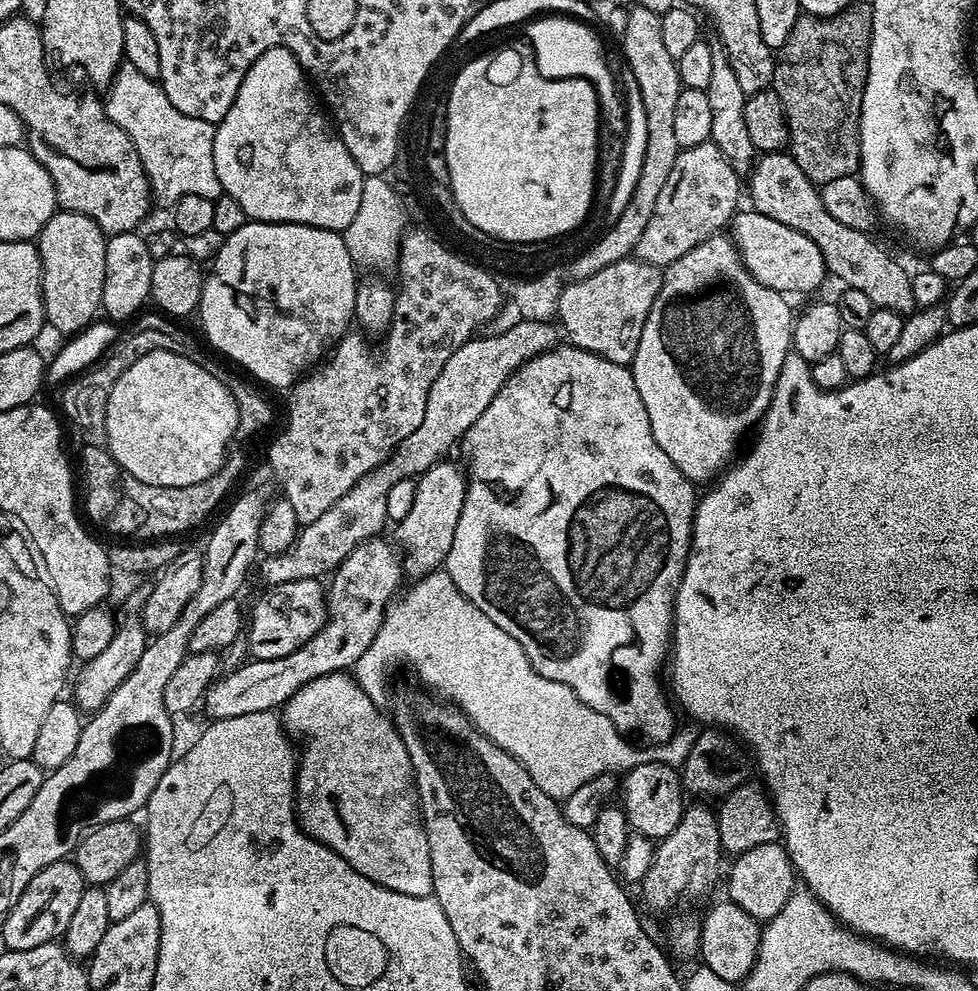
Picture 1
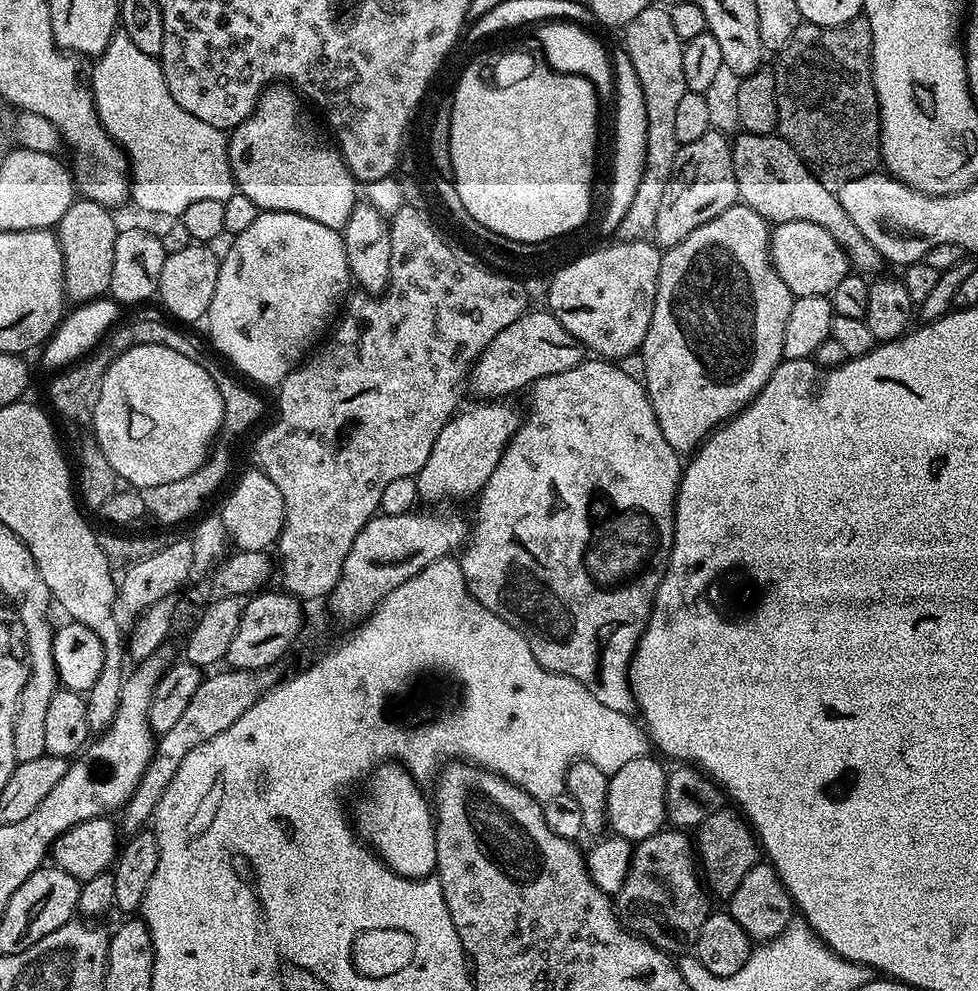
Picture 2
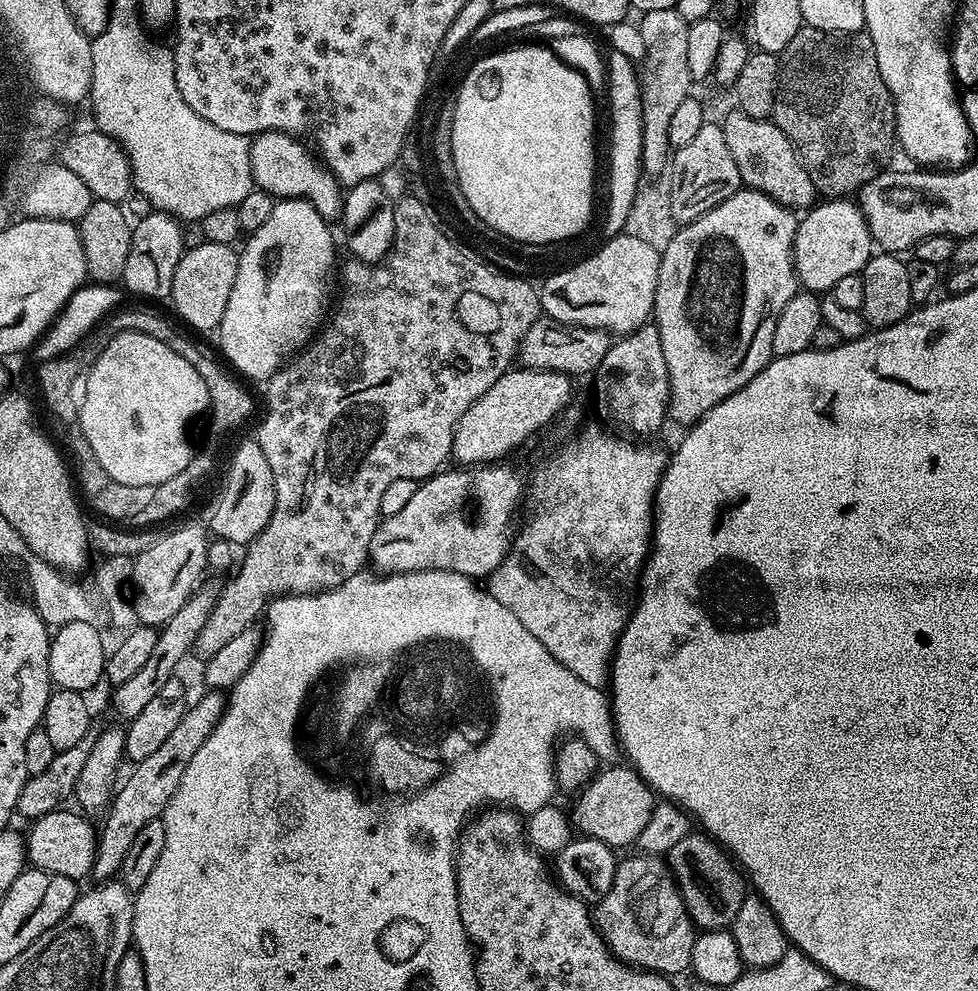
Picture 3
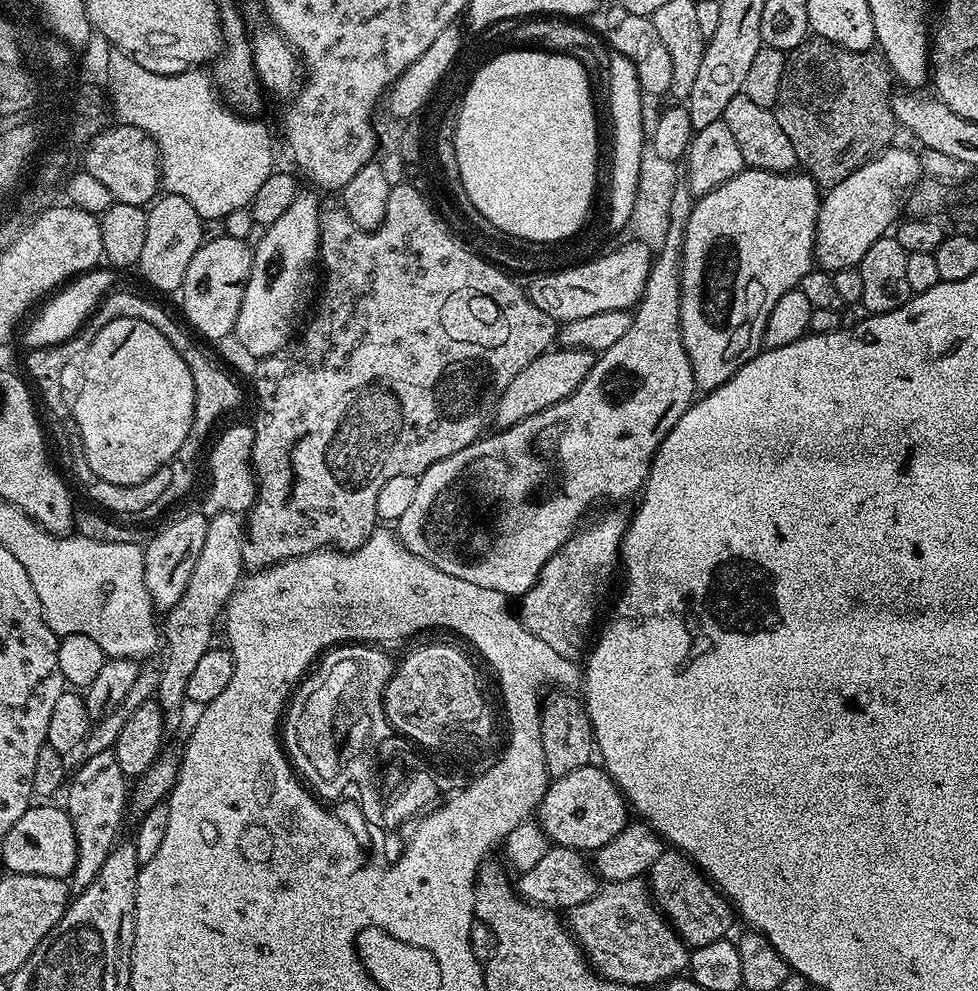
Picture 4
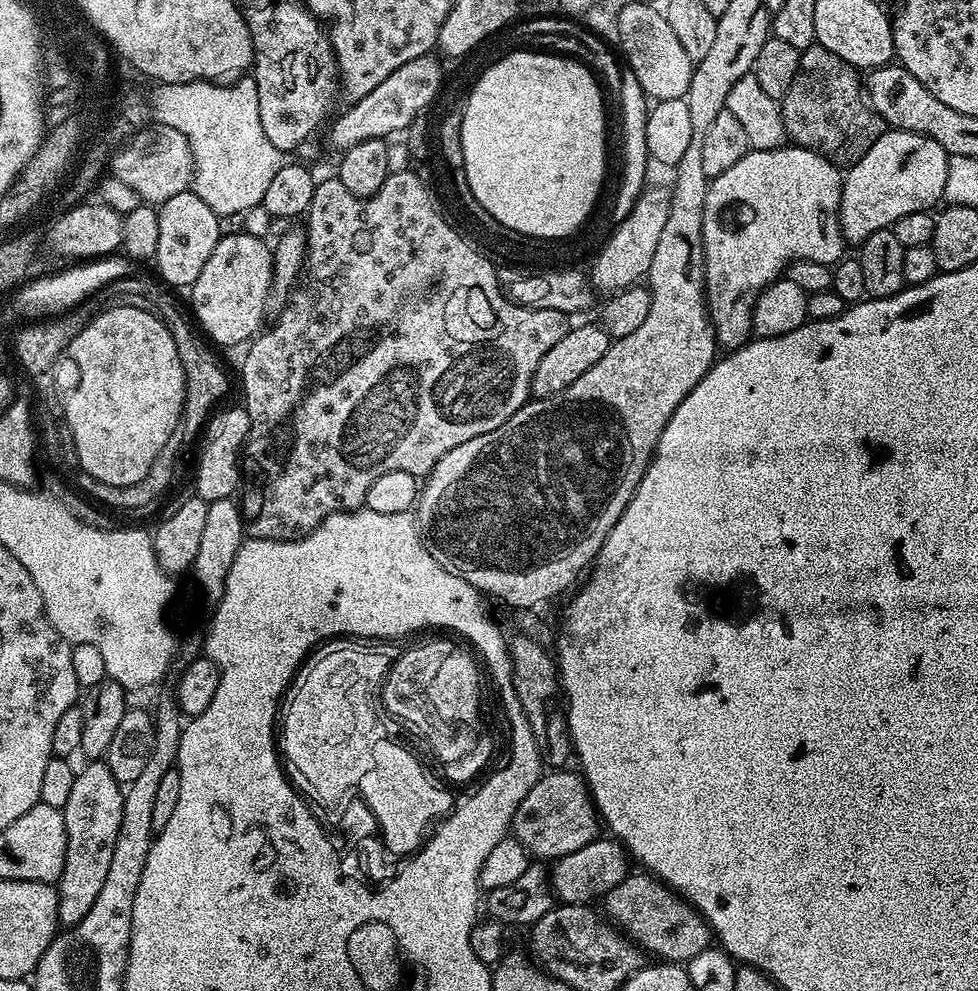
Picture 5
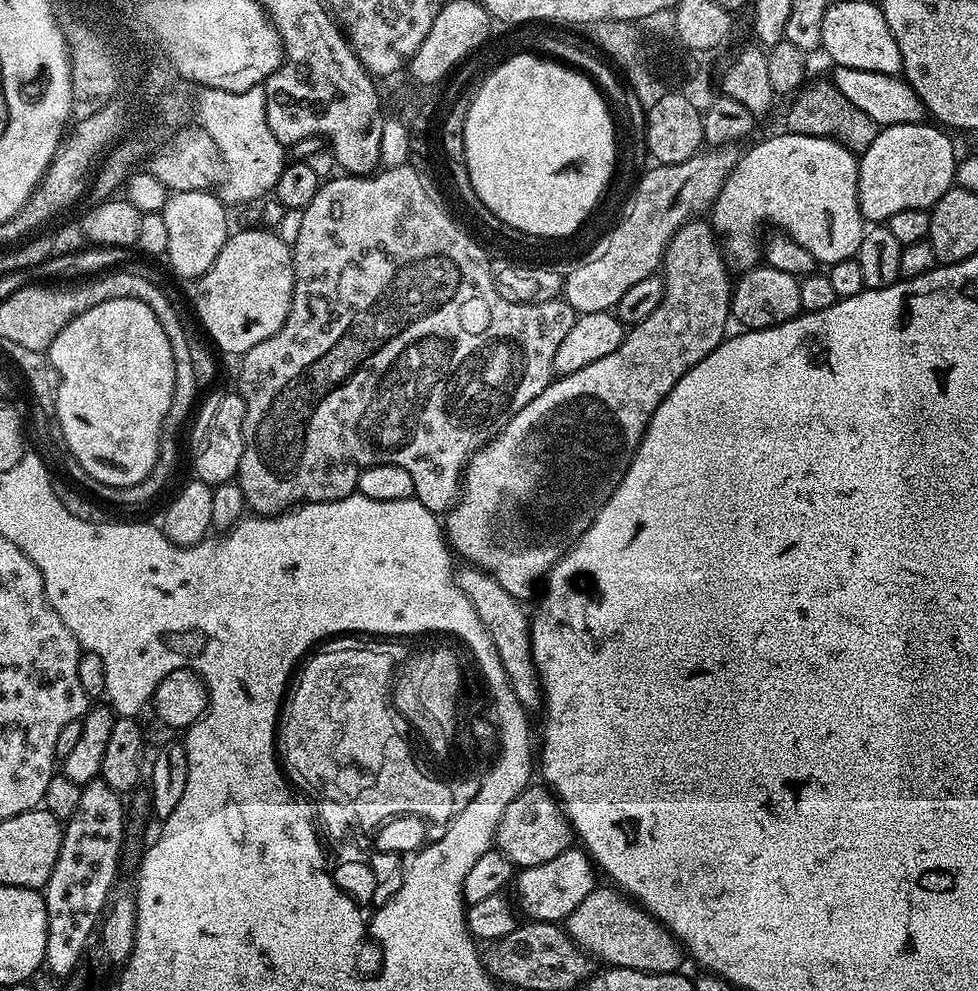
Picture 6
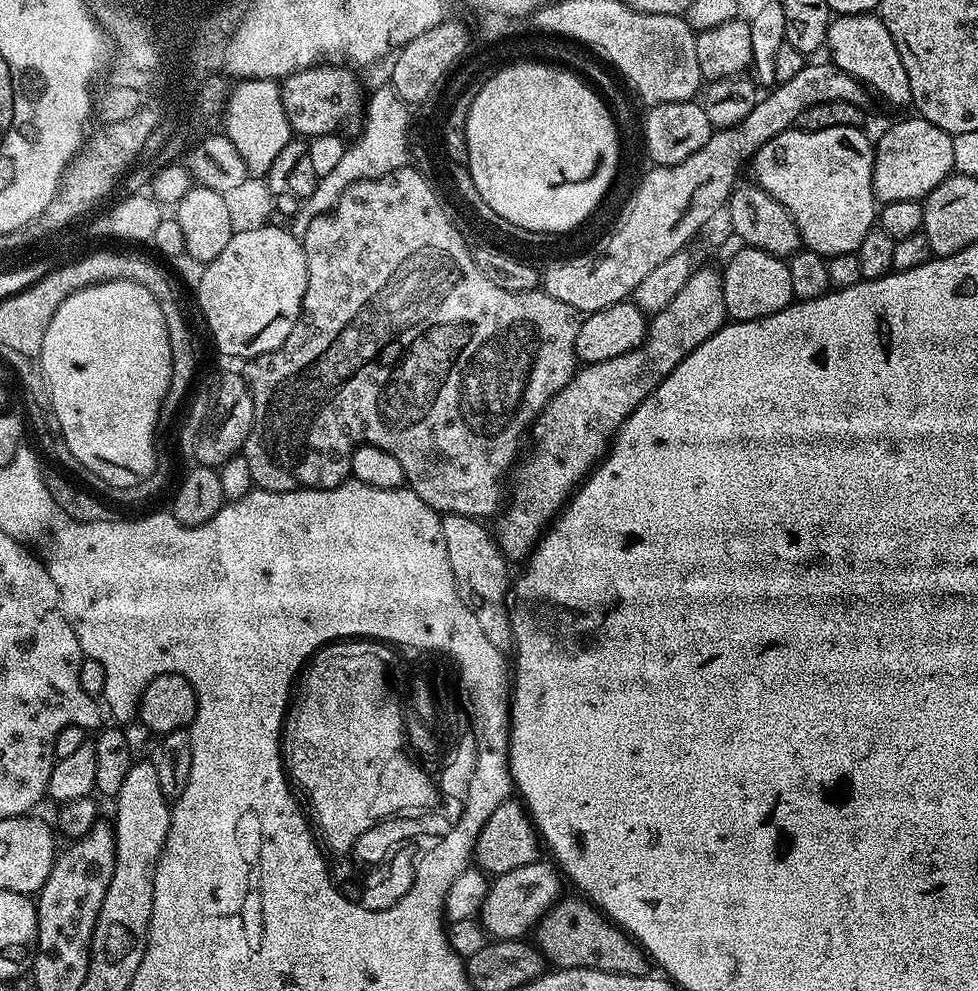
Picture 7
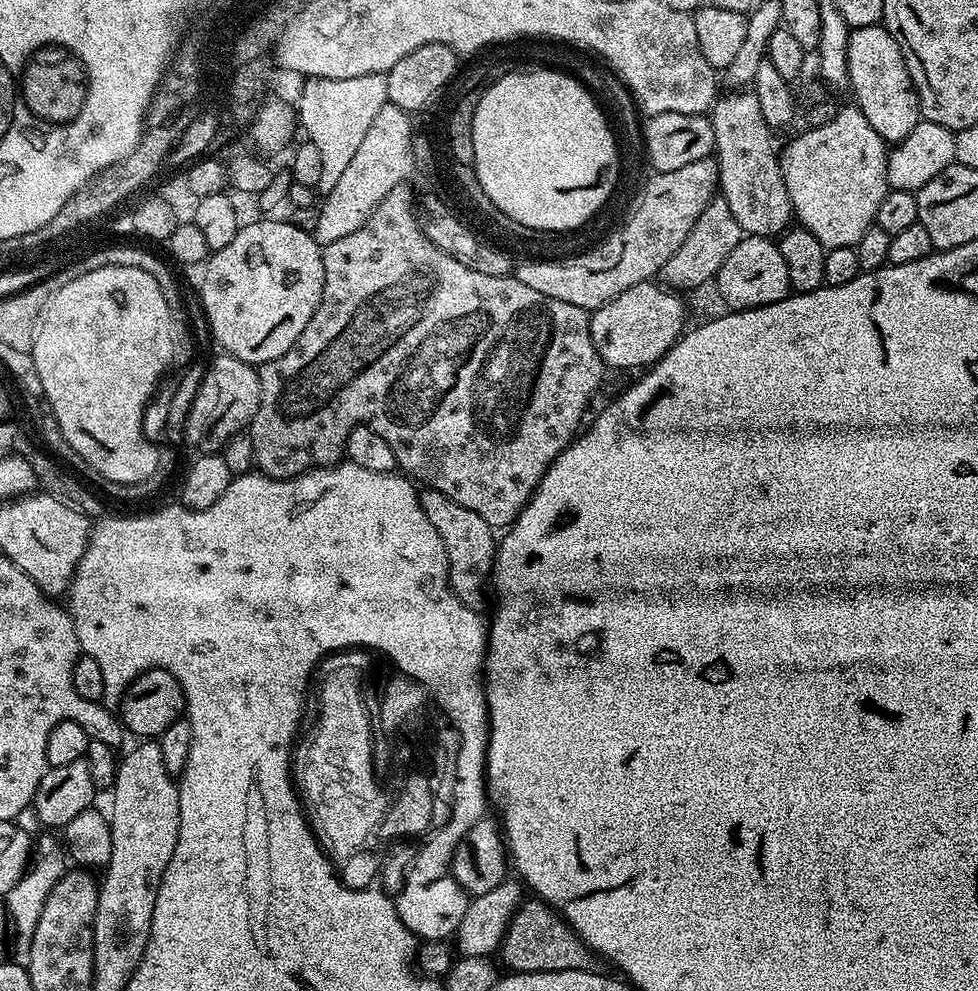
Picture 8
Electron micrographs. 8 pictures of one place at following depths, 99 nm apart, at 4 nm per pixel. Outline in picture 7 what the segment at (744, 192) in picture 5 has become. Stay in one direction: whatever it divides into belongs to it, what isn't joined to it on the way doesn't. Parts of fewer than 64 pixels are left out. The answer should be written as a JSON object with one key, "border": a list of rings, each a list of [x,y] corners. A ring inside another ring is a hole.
{"border":[[[830,126],[813,132],[779,132],[750,160],[755,183],[786,206],[798,226],[803,247],[825,258],[856,252],[862,246],[862,238],[866,238],[878,220],[878,201],[872,185],[876,149],[873,137],[868,137],[864,130],[860,126]]]}

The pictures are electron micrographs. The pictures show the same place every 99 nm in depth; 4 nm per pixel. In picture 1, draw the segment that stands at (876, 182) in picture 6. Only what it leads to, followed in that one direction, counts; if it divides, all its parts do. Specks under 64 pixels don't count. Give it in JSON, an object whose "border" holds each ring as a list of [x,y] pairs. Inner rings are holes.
{"border":[[[755,210],[737,211],[730,225],[730,239],[740,252],[740,261],[748,268],[748,273],[762,286],[770,286],[770,290],[793,294],[792,292],[812,292],[826,277],[822,250],[814,244],[806,234],[798,234],[798,230],[790,230],[790,226],[782,226],[782,222],[774,222],[774,218],[766,218],[766,214]]]}

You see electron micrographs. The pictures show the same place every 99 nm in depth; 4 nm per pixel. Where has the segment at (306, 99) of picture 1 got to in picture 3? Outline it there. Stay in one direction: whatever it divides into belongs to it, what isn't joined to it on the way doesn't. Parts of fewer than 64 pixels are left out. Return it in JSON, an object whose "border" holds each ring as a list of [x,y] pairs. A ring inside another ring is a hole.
{"border":[[[262,132],[251,141],[251,146],[250,166],[255,187],[268,192],[274,198],[309,200],[314,210],[318,210],[318,214],[322,214],[329,222],[335,221],[335,216],[337,219],[343,213],[342,185],[313,155],[307,143],[301,142],[297,137],[290,136],[286,132]]]}

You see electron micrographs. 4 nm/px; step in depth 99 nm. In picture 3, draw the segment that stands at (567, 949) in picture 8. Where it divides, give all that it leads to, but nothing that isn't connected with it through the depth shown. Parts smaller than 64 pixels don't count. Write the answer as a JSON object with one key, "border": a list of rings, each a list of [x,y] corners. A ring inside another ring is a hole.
{"border":[[[700,830],[686,834],[667,852],[666,863],[680,897],[684,900],[684,911],[700,932],[722,932],[731,929],[734,918],[746,895],[746,877],[711,836]]]}

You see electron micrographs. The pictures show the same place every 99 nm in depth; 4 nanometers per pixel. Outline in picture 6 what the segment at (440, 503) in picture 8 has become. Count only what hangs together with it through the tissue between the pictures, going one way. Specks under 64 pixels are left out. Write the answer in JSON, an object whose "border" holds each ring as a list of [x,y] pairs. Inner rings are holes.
{"border":[[[468,566],[464,573],[459,573],[458,583],[461,592],[470,598],[470,606],[474,606],[482,626],[486,626],[486,634],[490,634],[490,642],[494,642],[494,650],[502,662],[502,670],[506,670],[506,678],[518,702],[525,710],[539,709],[542,704],[540,676],[532,657],[532,628],[529,613],[524,613],[525,605],[502,590],[489,572],[475,566]]]}

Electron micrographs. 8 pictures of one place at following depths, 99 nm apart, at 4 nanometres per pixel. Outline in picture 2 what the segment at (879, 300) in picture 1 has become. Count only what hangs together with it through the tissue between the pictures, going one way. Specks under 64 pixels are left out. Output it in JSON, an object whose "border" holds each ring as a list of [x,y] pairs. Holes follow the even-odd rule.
{"border":[[[741,131],[739,135],[737,140],[731,141],[734,178],[738,182],[738,194],[740,195],[739,203],[750,206],[750,210],[762,214],[762,218],[773,225],[786,222],[814,222],[814,226],[822,226],[822,230],[830,230],[830,234],[834,234],[838,246],[842,246],[844,253],[848,255],[849,265],[857,273],[869,274],[868,272],[876,271],[879,273],[881,271],[879,268],[885,267],[884,257],[878,254],[878,250],[874,250],[874,246],[870,246],[870,242],[866,242],[862,230],[858,230],[858,226],[854,226],[854,222],[850,222],[850,214],[846,214],[846,210],[842,210],[842,202],[838,202],[836,192],[822,186],[822,182],[818,182],[816,175],[804,165],[802,158],[794,150],[794,146],[790,146],[790,142],[786,142],[784,137],[779,134],[767,136],[766,134],[750,134]]]}

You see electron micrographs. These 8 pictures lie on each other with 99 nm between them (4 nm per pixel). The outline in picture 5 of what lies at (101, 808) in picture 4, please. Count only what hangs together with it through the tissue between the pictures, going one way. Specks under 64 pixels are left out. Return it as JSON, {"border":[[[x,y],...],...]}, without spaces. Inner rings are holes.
{"border":[[[88,762],[77,771],[74,790],[70,790],[70,802],[63,808],[66,822],[66,866],[55,885],[58,894],[58,918],[60,924],[77,924],[94,906],[106,873],[110,870],[110,858],[118,842],[118,826],[122,826],[122,806],[125,789],[110,774],[107,763]]]}

